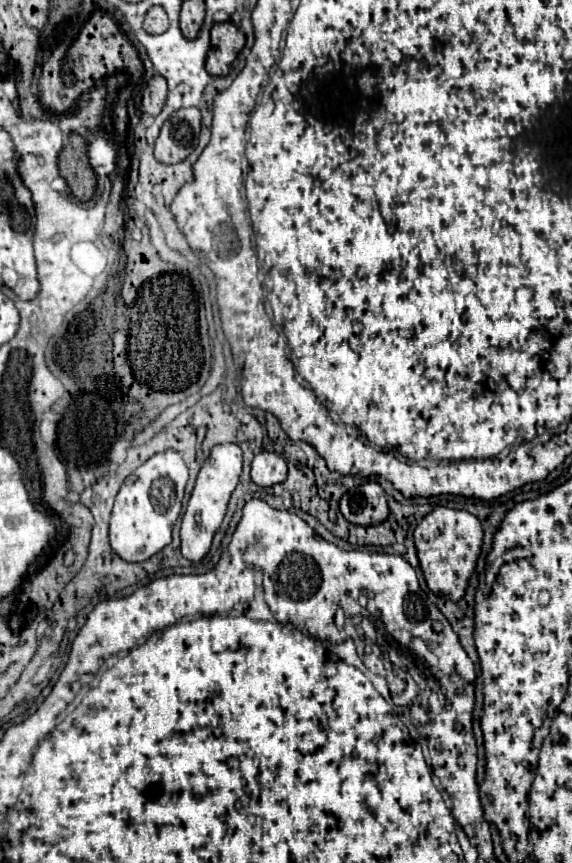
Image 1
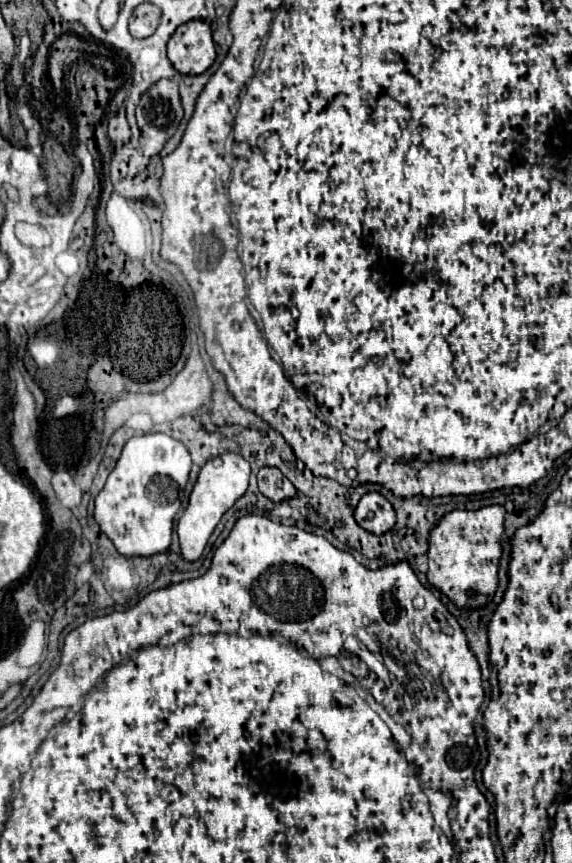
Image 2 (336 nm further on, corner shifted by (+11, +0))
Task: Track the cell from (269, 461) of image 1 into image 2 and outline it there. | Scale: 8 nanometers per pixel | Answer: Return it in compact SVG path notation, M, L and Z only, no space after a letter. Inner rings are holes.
M261 468L257 474L257 482L259 482L261 494L273 502L291 500L297 496L295 486L287 476L283 476L279 468Z

